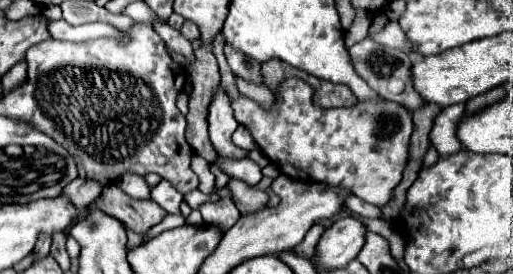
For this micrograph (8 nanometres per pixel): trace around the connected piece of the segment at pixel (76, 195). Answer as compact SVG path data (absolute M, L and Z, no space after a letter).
M75 179L73 183L69 183L69 187L65 187L65 195L69 195L71 199L73 199L73 203L75 205L79 205L79 207L85 207L85 205L89 205L93 199L97 199L99 195L101 195L101 191L103 191L103 183L99 183L99 181L95 181L95 179Z

